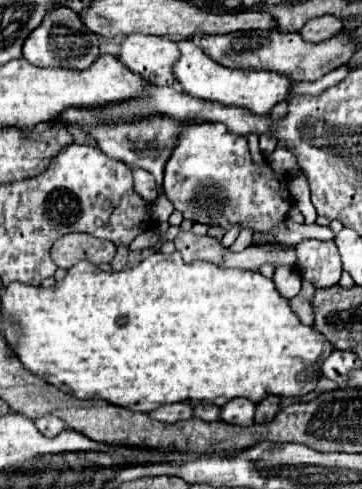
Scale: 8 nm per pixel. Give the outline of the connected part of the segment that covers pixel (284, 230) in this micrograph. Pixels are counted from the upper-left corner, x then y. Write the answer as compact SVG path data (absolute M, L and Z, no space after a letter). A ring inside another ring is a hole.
M283 221L281 225L277 225L277 229L269 231L277 241L281 241L281 245L297 245L303 237L315 237L315 239L321 239L321 241L327 241L327 239L333 239L335 233L329 229L329 227L321 227L317 223L313 225L297 225L293 221Z

